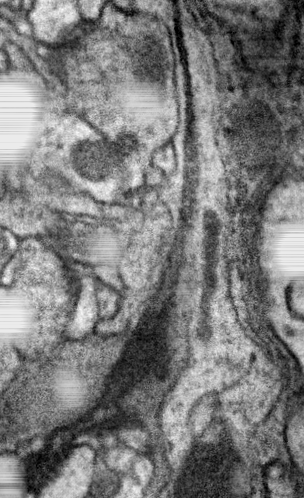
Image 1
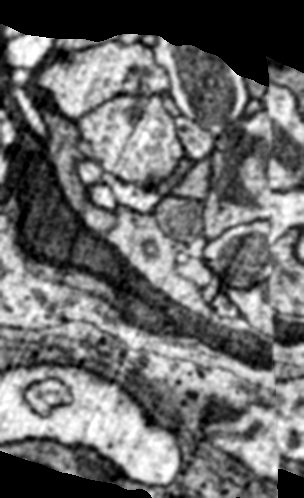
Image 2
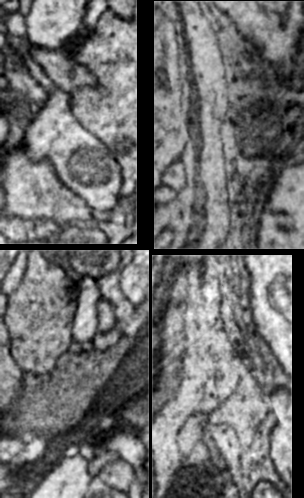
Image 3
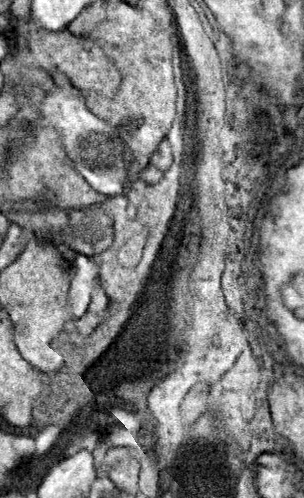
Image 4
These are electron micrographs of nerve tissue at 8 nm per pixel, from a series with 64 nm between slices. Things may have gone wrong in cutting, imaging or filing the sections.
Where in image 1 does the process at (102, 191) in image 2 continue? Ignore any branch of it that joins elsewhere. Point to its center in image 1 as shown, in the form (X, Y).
(108, 301)

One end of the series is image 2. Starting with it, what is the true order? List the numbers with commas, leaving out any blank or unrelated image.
2, 4, 3, 1

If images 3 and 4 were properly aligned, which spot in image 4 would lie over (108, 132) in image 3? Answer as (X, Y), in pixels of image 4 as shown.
(112, 116)

